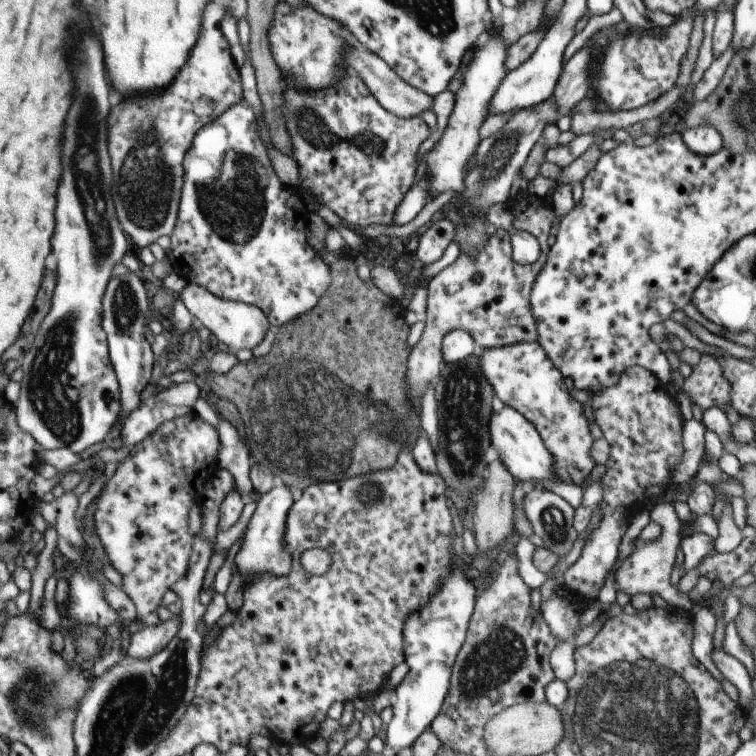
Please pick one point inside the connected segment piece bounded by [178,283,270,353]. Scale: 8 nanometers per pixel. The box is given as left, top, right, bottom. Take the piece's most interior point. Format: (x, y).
(237, 325)

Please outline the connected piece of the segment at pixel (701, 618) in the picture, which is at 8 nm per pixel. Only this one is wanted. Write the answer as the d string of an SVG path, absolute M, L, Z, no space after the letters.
M707 606L693 607L693 640L691 640L691 650L693 656L709 671L709 674L721 680L724 676L717 670L717 667L710 659L712 651L712 634L716 627L715 615Z

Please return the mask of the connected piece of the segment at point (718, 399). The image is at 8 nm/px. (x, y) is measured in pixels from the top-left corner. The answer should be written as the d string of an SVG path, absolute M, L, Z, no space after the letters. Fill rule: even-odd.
M702 354L699 362L692 366L691 374L683 381L680 390L702 412L713 406L725 412L729 408L733 388L723 376L722 365L715 356Z

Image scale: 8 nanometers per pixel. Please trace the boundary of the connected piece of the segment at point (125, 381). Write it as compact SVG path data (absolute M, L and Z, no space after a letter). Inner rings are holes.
M122 270L110 280L104 296L102 325L104 331L108 334L110 357L122 388L122 411L119 416L121 419L120 429L123 419L141 406L141 402L143 402L141 394L143 394L143 390L147 390L147 386L151 382L151 376L153 376L155 353L153 354L153 348L145 338L145 324L148 321L147 317L151 317L149 304L147 288L145 288L143 279L137 273Z

